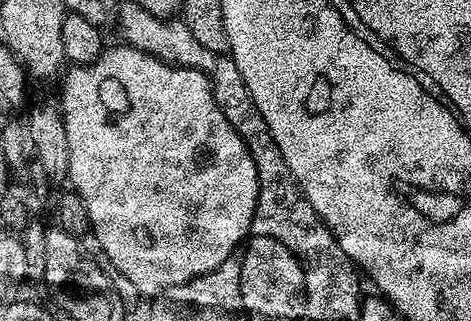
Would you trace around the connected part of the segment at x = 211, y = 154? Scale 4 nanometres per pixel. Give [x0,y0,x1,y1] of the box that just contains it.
[57,43,259,299]

